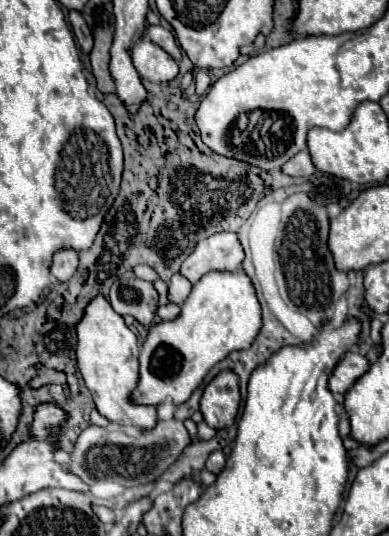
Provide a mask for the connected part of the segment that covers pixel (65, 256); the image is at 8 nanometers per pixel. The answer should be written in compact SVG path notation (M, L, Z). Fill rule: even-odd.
M61 249L53 255L51 275L57 281L67 281L77 271L77 253L73 249Z

